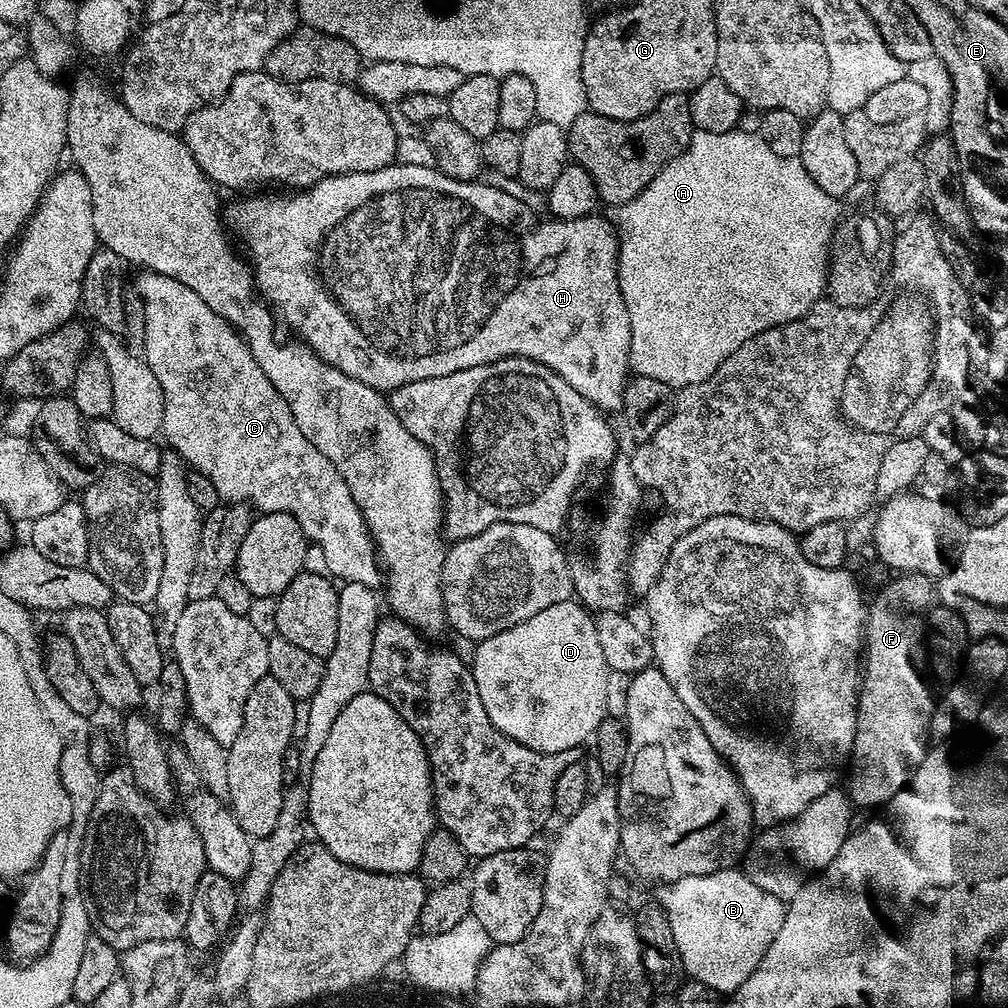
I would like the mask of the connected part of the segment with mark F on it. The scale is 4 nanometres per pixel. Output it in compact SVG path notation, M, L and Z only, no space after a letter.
M878 607L872 613L870 622L870 660L868 675L858 689L856 705L856 733L852 743L848 786L846 793L853 805L860 808L876 808L887 805L888 801L907 788L912 773L929 755L930 729L932 713L936 710L936 698L932 696L932 688L924 681L924 676L916 664L916 655L920 652L920 644L926 640L926 624L923 619L911 615L906 610L902 614L891 613L887 608Z

